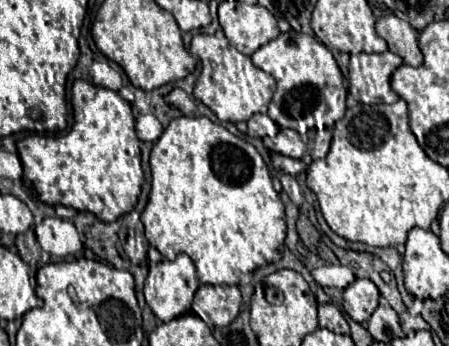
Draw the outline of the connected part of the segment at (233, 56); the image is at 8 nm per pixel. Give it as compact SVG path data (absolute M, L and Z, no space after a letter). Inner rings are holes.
M197 34L191 42L191 54L201 60L201 76L195 84L195 98L209 106L219 120L241 122L249 120L255 112L267 114L267 104L273 96L275 80L271 74L257 68L249 56L241 54L235 46L227 42L227 38Z

